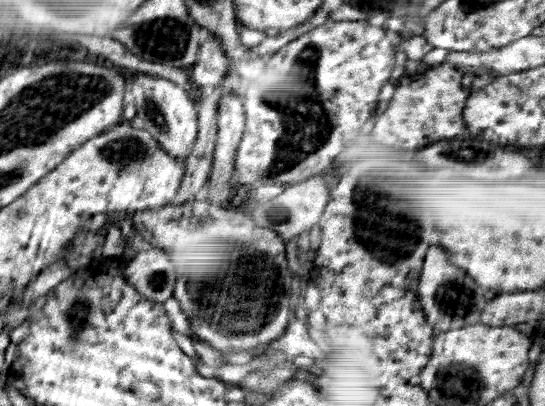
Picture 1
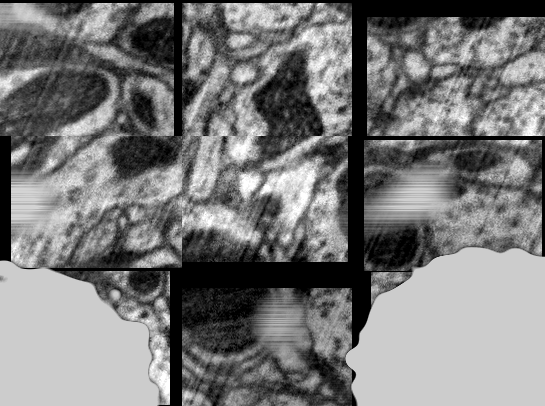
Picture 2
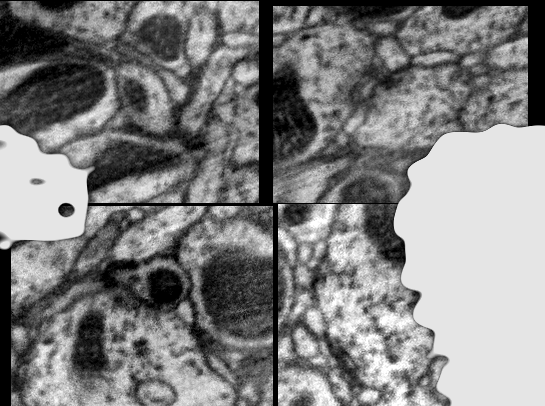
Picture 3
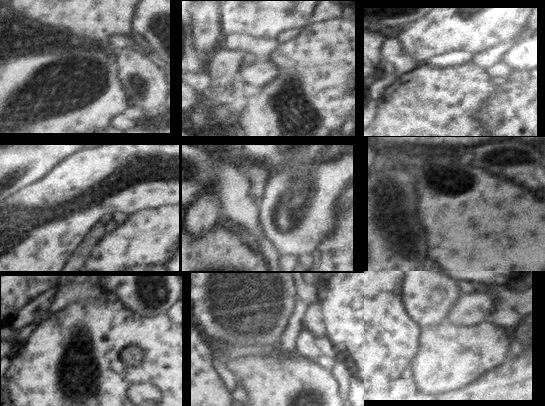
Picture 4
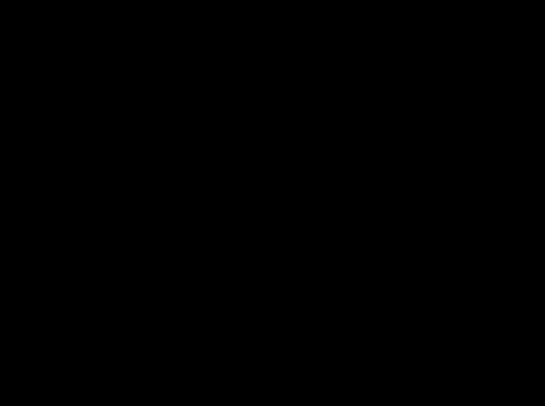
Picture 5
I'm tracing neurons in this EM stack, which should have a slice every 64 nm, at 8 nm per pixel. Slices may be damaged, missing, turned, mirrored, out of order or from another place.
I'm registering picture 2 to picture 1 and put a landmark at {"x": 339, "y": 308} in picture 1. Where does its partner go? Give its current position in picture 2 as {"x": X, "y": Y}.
{"x": 327, "y": 325}

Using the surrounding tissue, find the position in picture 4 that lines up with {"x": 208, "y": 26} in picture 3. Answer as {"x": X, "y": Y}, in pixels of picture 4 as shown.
{"x": 213, "y": 26}

